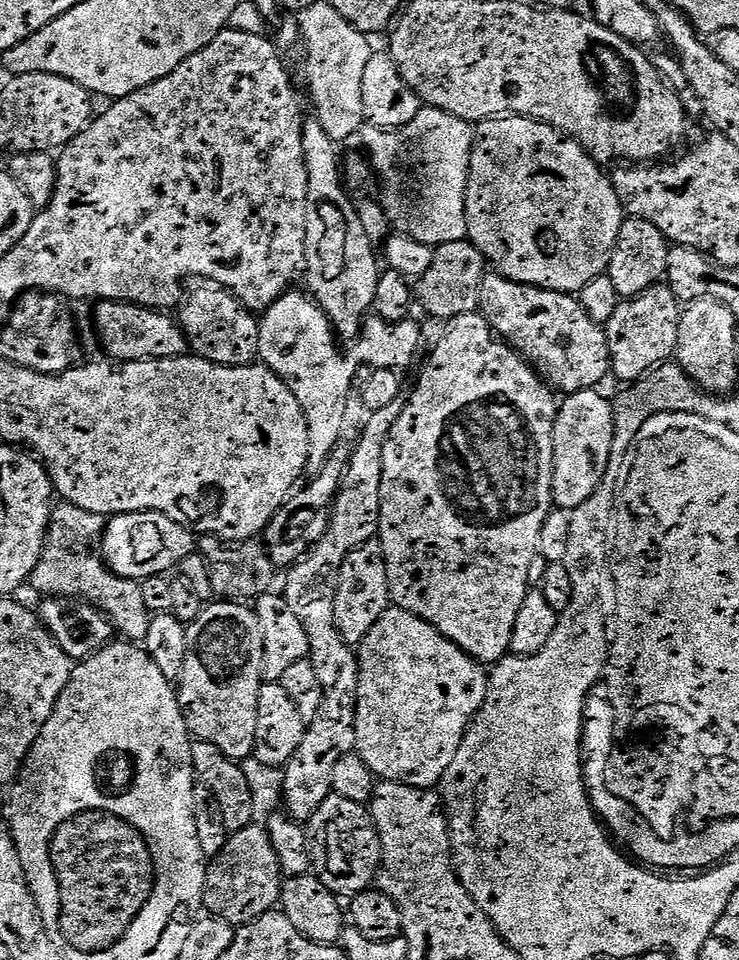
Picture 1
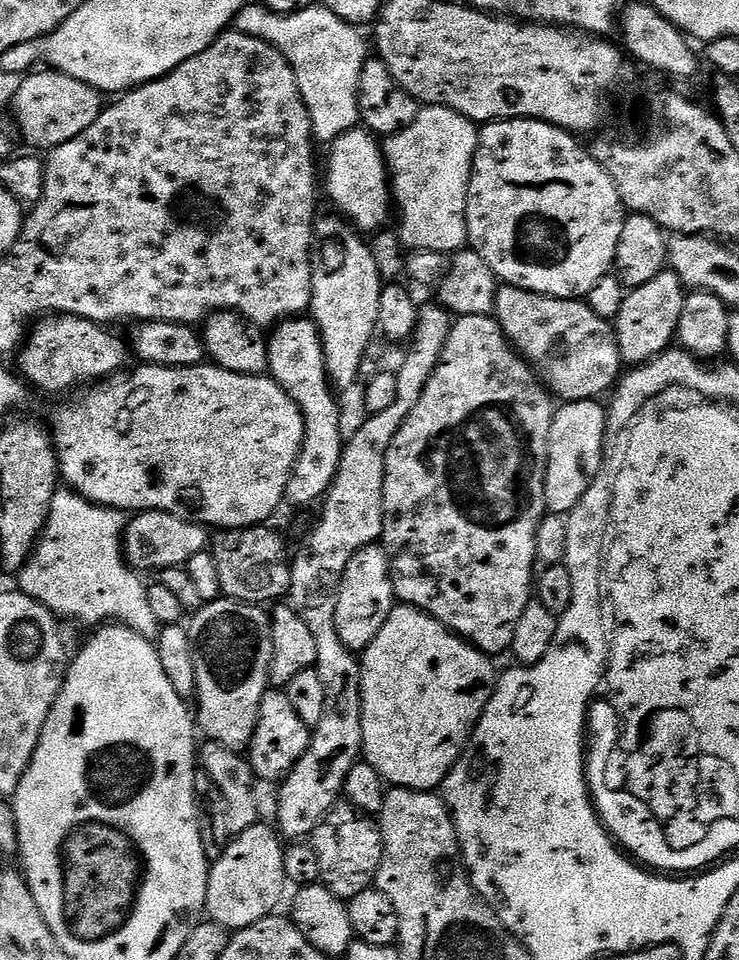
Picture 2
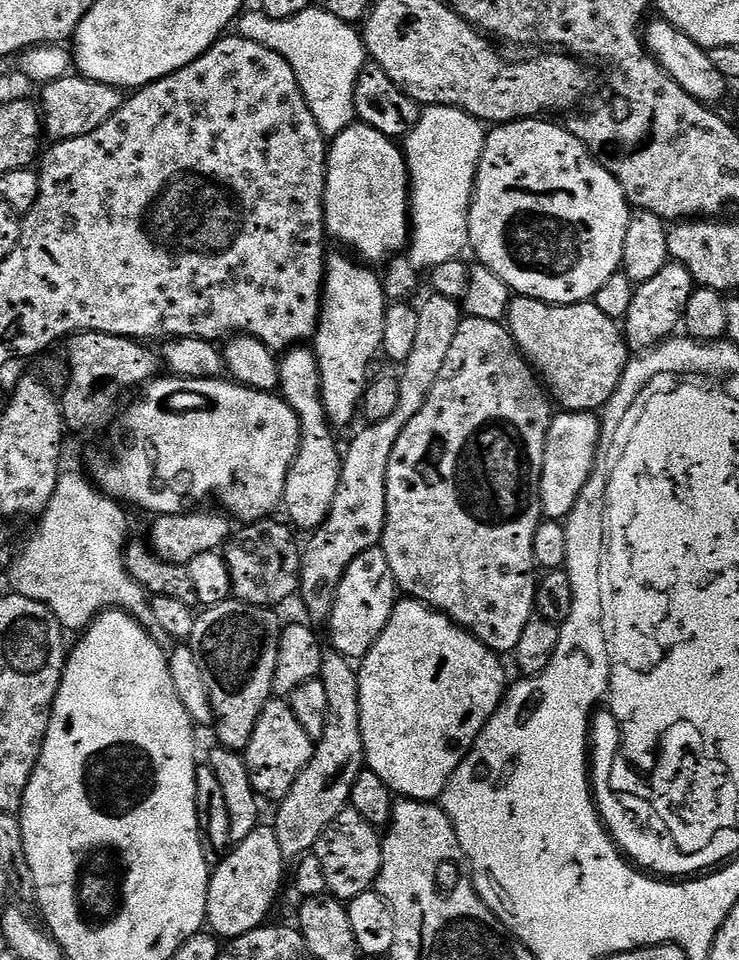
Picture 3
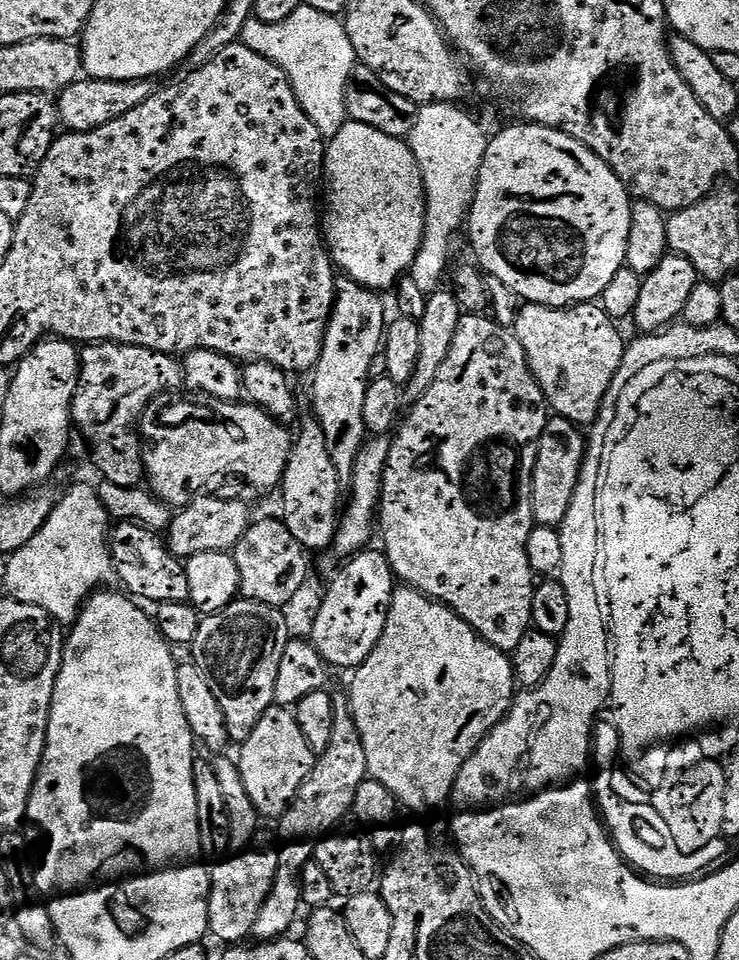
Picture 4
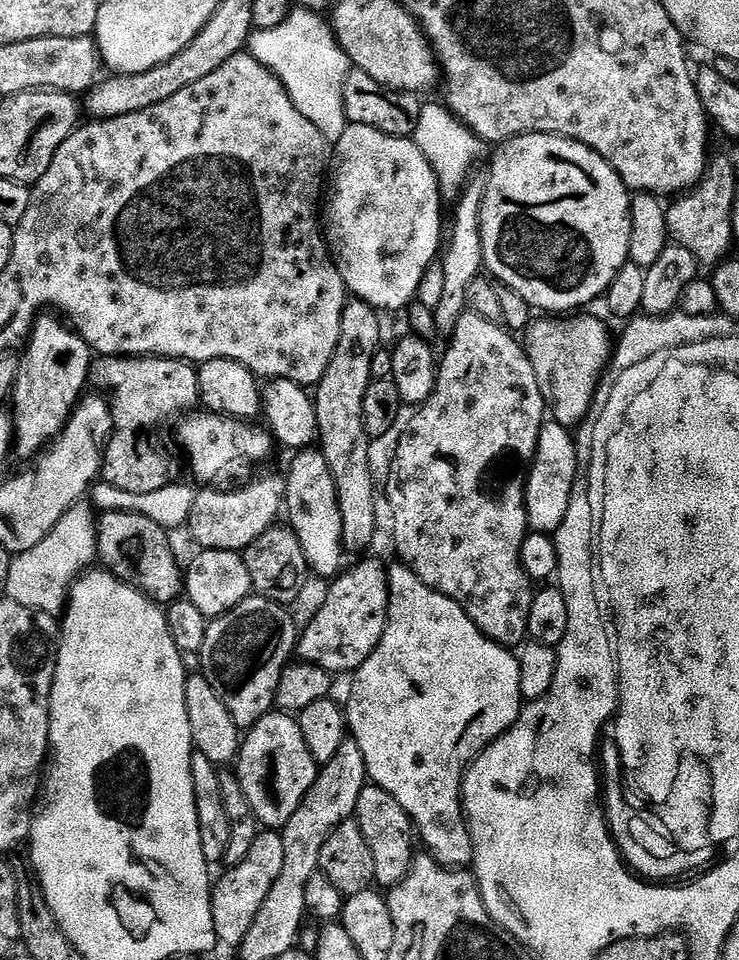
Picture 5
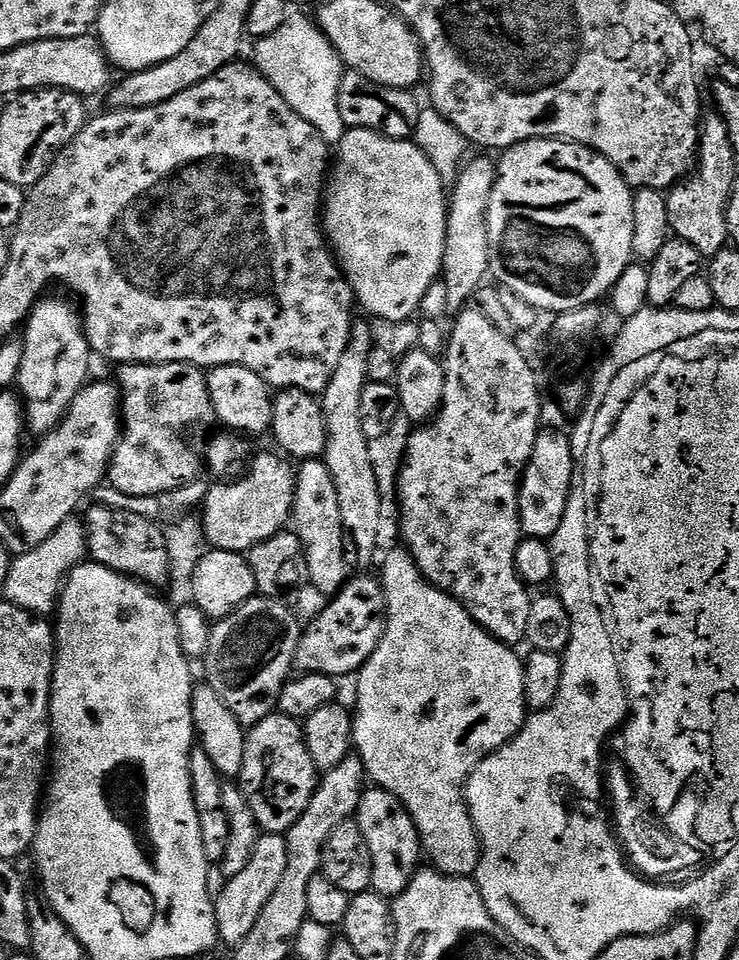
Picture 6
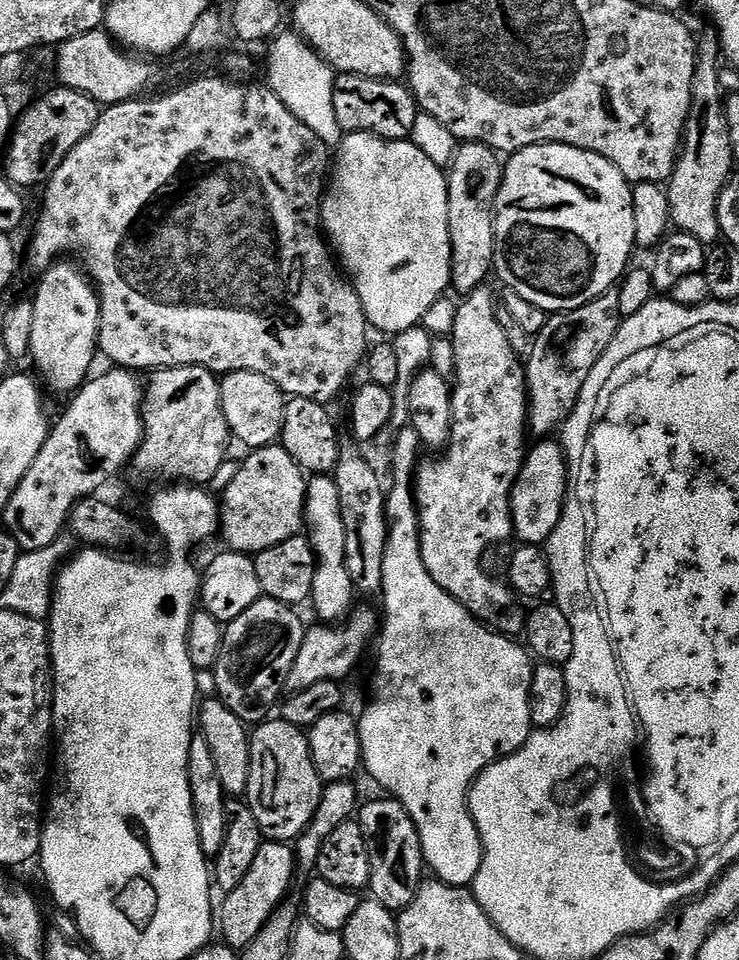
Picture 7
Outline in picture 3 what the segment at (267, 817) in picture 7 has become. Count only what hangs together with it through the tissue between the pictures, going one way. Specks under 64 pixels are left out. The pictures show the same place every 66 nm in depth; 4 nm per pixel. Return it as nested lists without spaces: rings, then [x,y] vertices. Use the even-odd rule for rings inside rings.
[[[287,699],[268,700],[258,718],[258,726],[254,726],[248,747],[242,753],[257,797],[273,802],[284,800],[286,794],[290,794],[290,786],[294,786],[298,774],[302,774],[310,762],[313,747],[314,741],[308,737],[306,730],[302,730],[298,718],[294,718],[294,710],[290,710]]]

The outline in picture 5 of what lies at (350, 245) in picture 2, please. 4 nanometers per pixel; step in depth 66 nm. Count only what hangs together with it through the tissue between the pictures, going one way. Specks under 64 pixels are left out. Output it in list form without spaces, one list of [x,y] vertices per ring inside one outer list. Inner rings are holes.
[[[349,299],[342,314],[338,350],[334,350],[326,374],[314,388],[318,447],[334,474],[342,514],[342,542],[348,554],[366,551],[376,536],[376,488],[372,485],[372,468],[368,465],[370,441],[364,425],[362,402],[373,381],[371,362],[381,348],[377,309],[364,300]]]

